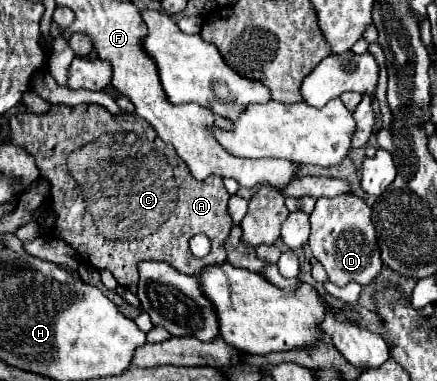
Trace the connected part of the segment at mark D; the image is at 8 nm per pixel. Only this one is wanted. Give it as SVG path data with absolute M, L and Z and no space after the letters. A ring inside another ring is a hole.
M344 194L336 198L318 198L314 212L310 214L312 230L310 230L310 250L318 262L322 262L328 278L336 286L346 286L348 282L356 282L360 286L368 286L376 282L382 272L382 258L376 242L376 228L372 222L372 210L354 194Z

